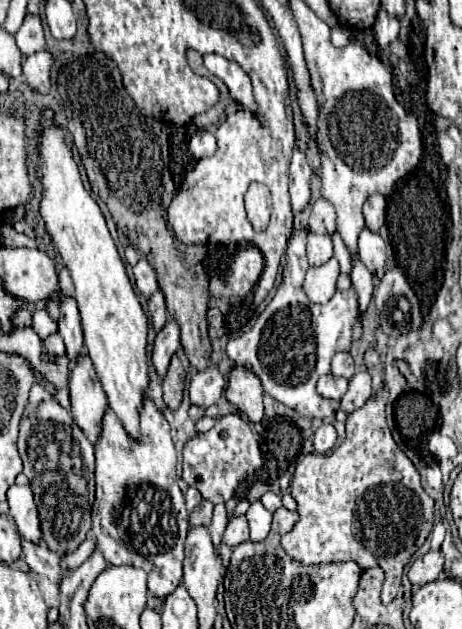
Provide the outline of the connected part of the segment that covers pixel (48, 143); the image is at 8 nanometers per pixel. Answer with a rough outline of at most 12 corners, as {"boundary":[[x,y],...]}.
{"boundary":[[45,110],[41,216],[85,350],[129,436],[149,396],[147,316]]}

